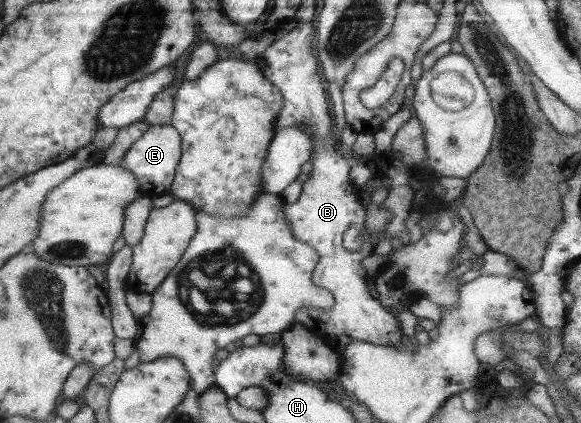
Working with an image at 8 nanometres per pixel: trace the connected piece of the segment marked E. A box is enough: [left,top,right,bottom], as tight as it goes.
[121,125,182,199]

